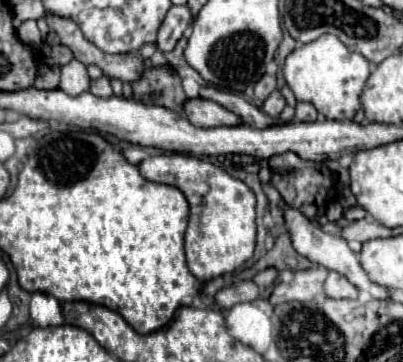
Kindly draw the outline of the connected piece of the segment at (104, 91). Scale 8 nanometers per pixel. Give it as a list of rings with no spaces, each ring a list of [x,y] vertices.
[[[99,77],[99,79],[91,79],[91,87],[89,91],[97,97],[111,97],[113,95],[113,89],[109,85],[109,79],[107,77]]]

